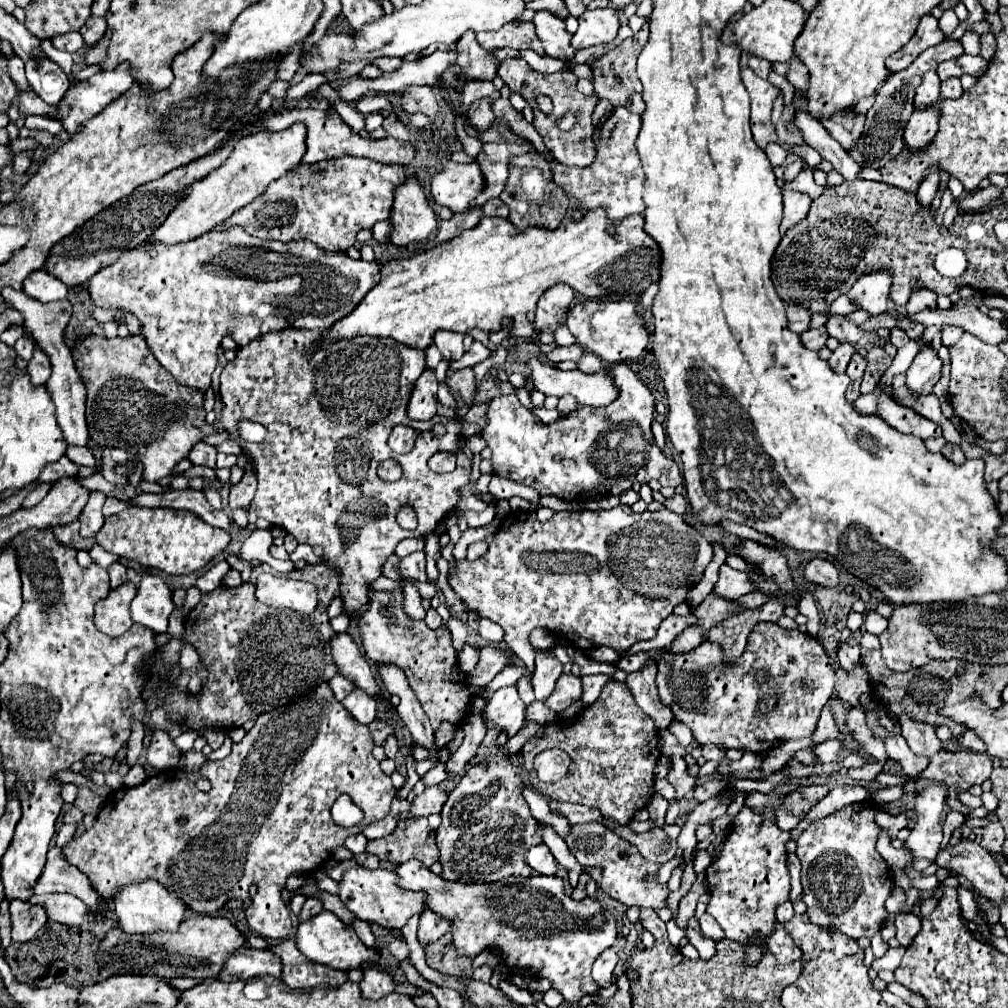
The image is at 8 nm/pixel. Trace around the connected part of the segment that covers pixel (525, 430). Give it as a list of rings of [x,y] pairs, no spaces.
[[[590,351],[577,363],[577,368],[584,373],[604,371],[614,379],[616,389],[620,391],[616,401],[608,407],[578,407],[568,417],[560,417],[556,423],[542,425],[520,401],[516,395],[500,395],[490,401],[488,409],[488,425],[482,431],[488,447],[492,449],[492,465],[494,473],[500,477],[508,477],[516,483],[528,485],[536,489],[542,497],[552,495],[564,501],[574,501],[580,495],[614,495],[620,497],[624,491],[632,489],[636,481],[648,483],[650,479],[660,481],[664,487],[682,485],[682,475],[674,459],[668,459],[658,445],[654,443],[654,435],[650,431],[650,423],[654,419],[654,399],[650,389],[640,381],[640,377],[632,371],[628,363],[606,365],[602,359],[592,355]]]

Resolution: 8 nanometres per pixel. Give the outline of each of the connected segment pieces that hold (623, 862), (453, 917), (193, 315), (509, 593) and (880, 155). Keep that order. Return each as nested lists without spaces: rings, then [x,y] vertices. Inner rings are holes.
[[[602,823],[572,825],[572,833],[566,837],[566,843],[568,843],[568,849],[572,851],[572,855],[584,867],[602,867],[604,869],[600,887],[610,897],[622,901],[628,907],[652,907],[652,909],[658,909],[658,907],[666,905],[666,897],[668,897],[670,891],[668,891],[666,885],[656,883],[658,865],[646,861],[632,843],[618,837],[606,825],[602,825]],[[646,875],[650,875],[650,879],[646,879]]]
[[[410,859],[410,863],[402,863],[398,869],[400,885],[404,889],[424,889],[428,893],[428,907],[438,913],[440,917],[448,919],[452,945],[458,955],[476,957],[484,949],[500,949],[502,961],[512,971],[522,971],[532,977],[544,977],[552,983],[552,989],[560,991],[564,1001],[578,1003],[586,993],[594,993],[598,983],[592,979],[592,963],[596,957],[614,945],[618,929],[616,917],[608,911],[602,903],[592,897],[584,897],[582,901],[572,899],[564,893],[564,879],[562,877],[546,877],[546,875],[532,875],[532,877],[504,877],[496,883],[460,883],[460,881],[446,881],[442,875],[432,873],[424,863],[418,859]]]
[[[234,225],[226,231],[210,231],[206,235],[202,235],[202,239],[194,239],[190,243],[178,243],[174,247],[136,247],[134,251],[126,251],[126,255],[122,255],[122,259],[118,259],[118,263],[104,267],[102,271],[98,271],[94,275],[94,279],[88,281],[88,291],[92,295],[92,301],[98,307],[108,307],[108,309],[126,309],[132,315],[136,315],[142,321],[142,333],[146,337],[146,341],[150,343],[150,349],[154,351],[156,359],[174,375],[174,379],[182,385],[190,385],[196,389],[206,391],[211,385],[211,376],[217,366],[217,347],[221,344],[223,336],[232,335],[234,341],[244,347],[250,341],[262,337],[264,333],[272,331],[272,323],[276,321],[276,331],[280,329],[320,329],[324,331],[326,327],[330,327],[332,323],[336,323],[338,319],[342,319],[344,315],[348,315],[362,299],[364,295],[380,281],[380,263],[378,261],[362,261],[362,259],[350,259],[344,253],[330,253],[330,251],[322,251],[320,247],[316,247],[314,243],[300,239],[294,243],[276,243],[276,241],[262,241],[262,239],[254,239],[252,235],[248,235],[240,225]],[[220,273],[246,273],[246,275],[238,275],[238,277],[226,277]],[[252,273],[262,273],[262,277],[254,277]]]
[[[618,505],[608,511],[560,511],[546,523],[540,523],[534,511],[514,511],[502,519],[486,555],[474,563],[456,561],[456,569],[454,573],[450,571],[448,579],[450,587],[470,609],[504,629],[508,649],[527,667],[524,677],[516,683],[520,699],[526,705],[532,705],[534,693],[529,674],[534,669],[536,654],[529,642],[532,629],[544,627],[550,633],[568,639],[578,649],[608,645],[618,653],[624,653],[632,643],[656,637],[660,621],[668,617],[678,603],[686,601],[688,591],[702,579],[710,559],[712,545],[706,537],[666,507],[654,513],[632,513],[628,505]]]
[[[944,39],[940,45],[926,49],[908,69],[892,73],[890,79],[886,79],[884,87],[878,91],[874,105],[870,107],[870,111],[866,113],[866,127],[862,133],[862,139],[856,143],[854,151],[848,151],[856,163],[860,163],[862,167],[874,167],[880,169],[884,167],[888,161],[892,161],[902,149],[904,149],[904,127],[914,111],[914,91],[916,87],[922,83],[922,75],[930,69],[936,69],[942,61],[954,59],[956,55],[962,55],[964,47],[960,41],[956,39]]]

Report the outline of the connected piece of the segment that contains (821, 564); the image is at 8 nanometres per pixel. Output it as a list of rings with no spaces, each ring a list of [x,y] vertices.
[[[814,557],[804,567],[804,579],[822,587],[834,587],[838,583],[838,569],[832,561]]]

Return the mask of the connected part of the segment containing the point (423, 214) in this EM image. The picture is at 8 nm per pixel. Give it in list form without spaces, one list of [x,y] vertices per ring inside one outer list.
[[[414,177],[402,183],[402,187],[398,187],[398,191],[394,193],[394,207],[390,219],[394,223],[394,245],[424,243],[438,229],[438,217]]]

